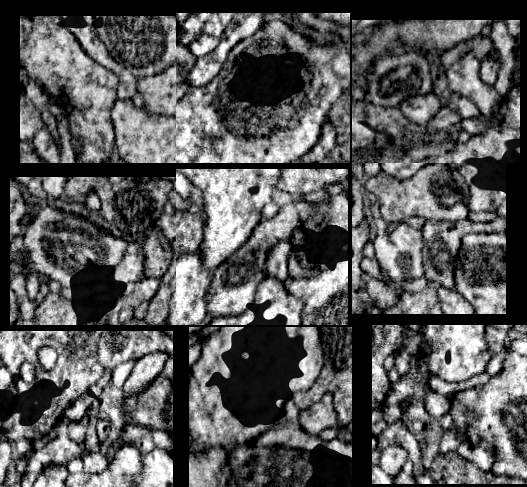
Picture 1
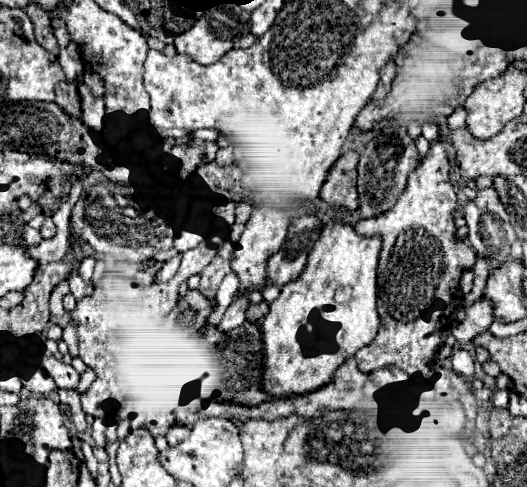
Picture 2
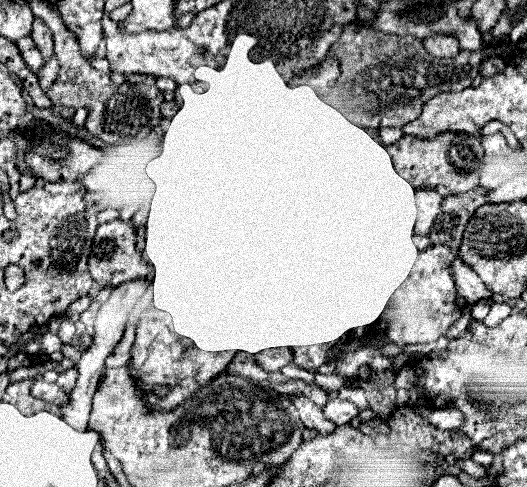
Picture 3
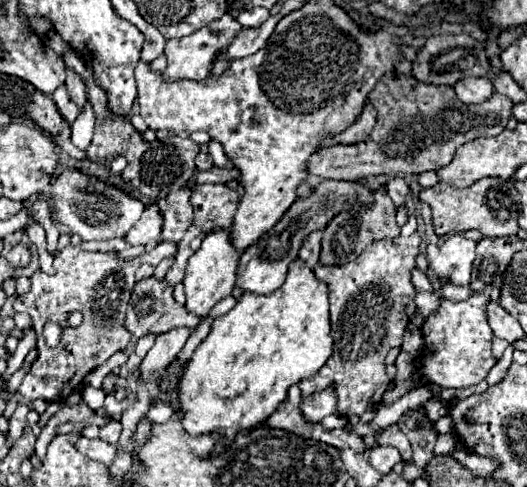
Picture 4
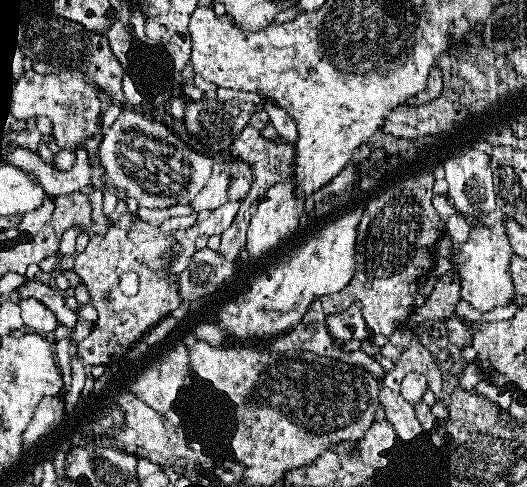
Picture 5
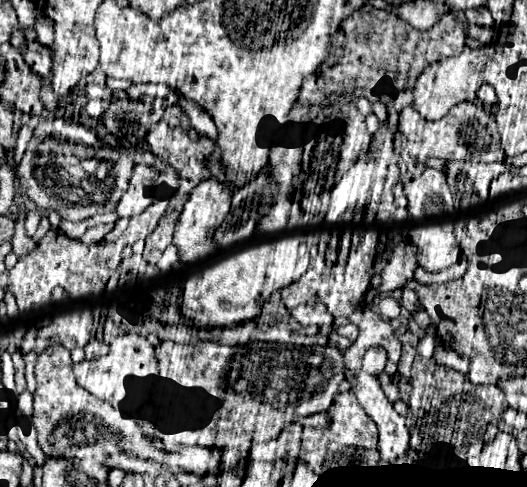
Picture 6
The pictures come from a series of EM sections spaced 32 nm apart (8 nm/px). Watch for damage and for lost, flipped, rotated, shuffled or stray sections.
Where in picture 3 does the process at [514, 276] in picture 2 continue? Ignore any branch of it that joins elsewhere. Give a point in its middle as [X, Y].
[419, 305]

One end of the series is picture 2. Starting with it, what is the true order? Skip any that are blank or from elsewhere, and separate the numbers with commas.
2, 6, 5, 1, 4, 3

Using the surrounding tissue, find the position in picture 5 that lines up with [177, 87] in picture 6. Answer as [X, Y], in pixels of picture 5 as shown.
[267, 95]

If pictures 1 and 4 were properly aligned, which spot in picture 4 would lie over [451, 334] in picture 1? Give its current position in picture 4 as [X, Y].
[453, 338]

